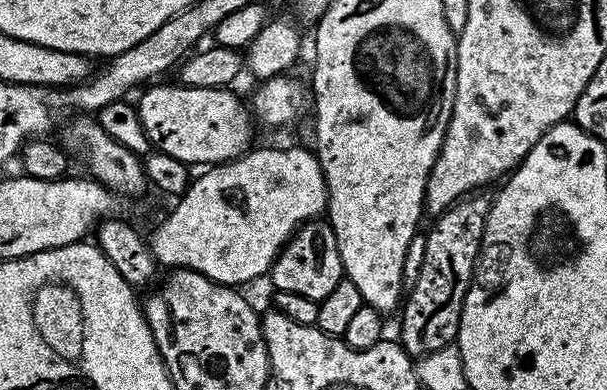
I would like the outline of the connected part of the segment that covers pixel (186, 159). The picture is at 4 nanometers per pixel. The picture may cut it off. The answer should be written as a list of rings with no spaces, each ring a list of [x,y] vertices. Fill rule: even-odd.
[[[168,83],[161,87],[149,86],[140,103],[135,104],[142,129],[146,129],[149,144],[155,150],[189,165],[219,165],[239,159],[253,146],[252,127],[248,124],[250,107],[235,95],[235,90],[175,86]]]

